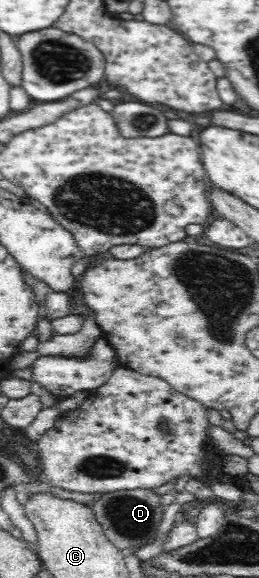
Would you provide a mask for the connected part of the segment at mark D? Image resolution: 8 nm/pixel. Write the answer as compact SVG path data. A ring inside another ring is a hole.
M123 490L107 493L99 501L90 504L94 519L102 527L102 533L111 543L122 549L141 549L153 543L159 536L159 527L165 517L166 505L153 490Z

